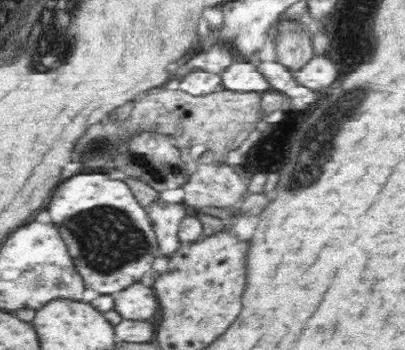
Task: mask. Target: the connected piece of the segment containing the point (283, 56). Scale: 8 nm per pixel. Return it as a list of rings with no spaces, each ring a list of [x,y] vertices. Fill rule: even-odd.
[[[281,18],[273,34],[276,38],[276,61],[288,70],[299,70],[314,56],[313,37],[296,19]]]

